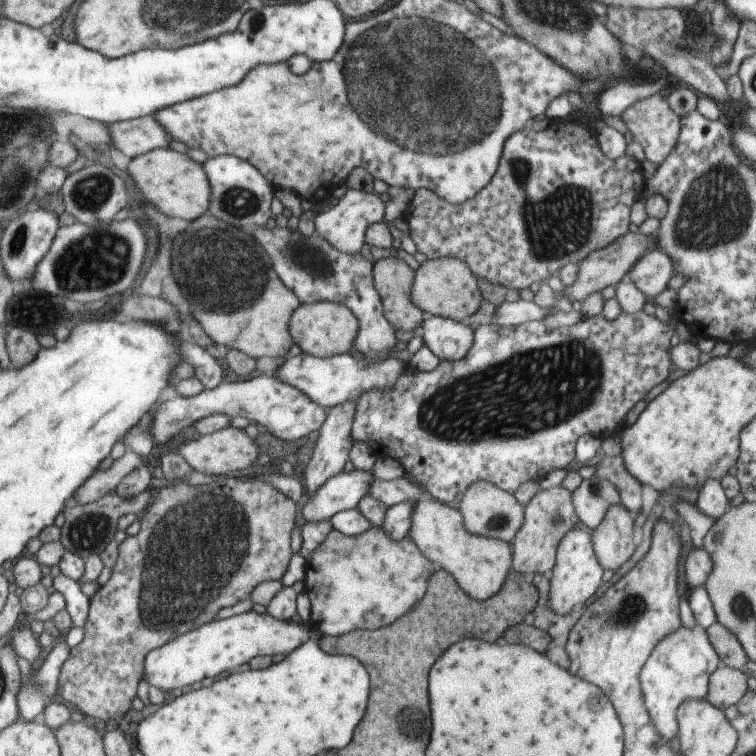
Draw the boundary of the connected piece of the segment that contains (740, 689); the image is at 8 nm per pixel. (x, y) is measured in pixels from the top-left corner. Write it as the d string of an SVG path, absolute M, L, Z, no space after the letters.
M720 664L709 676L706 700L716 708L725 711L736 704L748 690L746 674L740 669Z

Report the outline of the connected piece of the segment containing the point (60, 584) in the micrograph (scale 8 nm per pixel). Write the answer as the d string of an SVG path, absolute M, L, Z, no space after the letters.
M60 574L53 578L53 586L56 591L64 595L65 609L70 615L73 626L84 628L89 613L90 598L82 593L80 583Z

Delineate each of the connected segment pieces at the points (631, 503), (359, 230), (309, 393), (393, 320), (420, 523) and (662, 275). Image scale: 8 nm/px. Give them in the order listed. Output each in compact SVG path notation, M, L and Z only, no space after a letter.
M622 454L613 457L602 456L596 465L595 475L609 480L618 491L621 503L636 516L641 509L642 485L626 468Z
M348 189L335 206L326 212L322 211L315 218L315 230L340 252L354 254L360 252L365 243L366 229L371 224L379 223L384 217L385 202L378 197L378 193Z
M350 352L335 357L320 358L306 353L295 357L287 357L276 368L273 375L279 381L301 390L310 400L325 409L344 404L349 400L357 400L364 391L370 389L389 389L394 386L398 376L409 367L400 359L392 357L380 363L370 363L354 360Z
M399 258L374 261L373 283L383 302L386 320L393 328L414 330L423 325L422 309L411 299L415 272Z
M430 496L416 502L408 536L414 539L422 554L435 563L438 569L449 572L459 587L475 601L485 601L496 595L512 570L511 543L469 533L455 504L434 502Z
M658 248L646 252L628 272L632 282L646 297L656 297L668 288L674 276L674 262Z

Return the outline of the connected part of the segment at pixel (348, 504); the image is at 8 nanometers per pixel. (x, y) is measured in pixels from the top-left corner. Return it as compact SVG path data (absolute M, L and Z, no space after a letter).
M354 469L350 474L342 472L330 477L309 496L302 508L304 520L307 523L321 523L329 521L340 511L356 509L374 479L372 469Z

